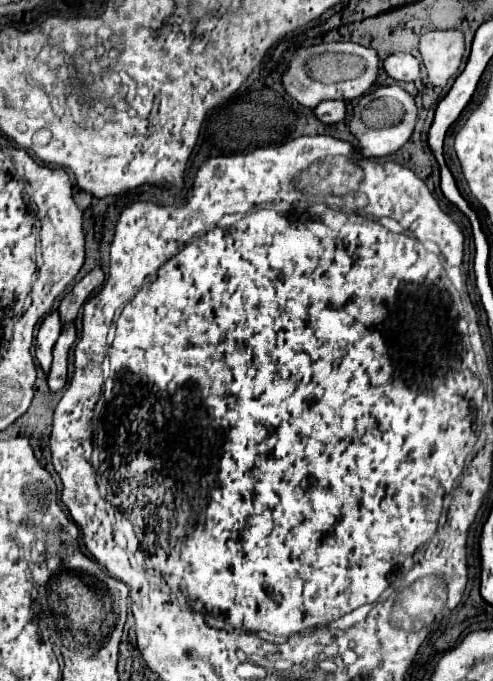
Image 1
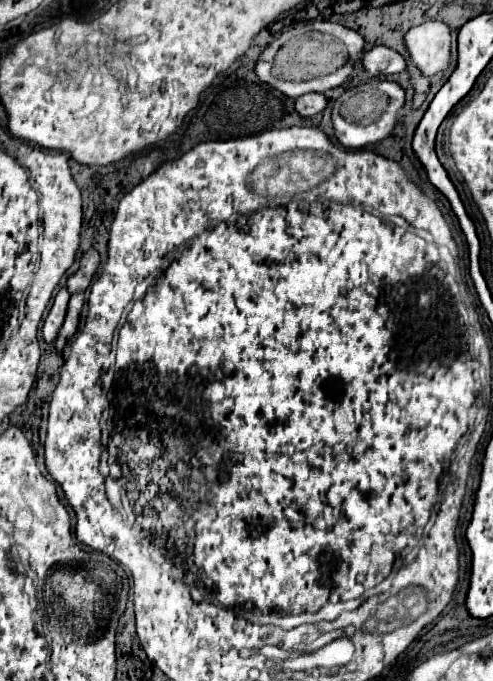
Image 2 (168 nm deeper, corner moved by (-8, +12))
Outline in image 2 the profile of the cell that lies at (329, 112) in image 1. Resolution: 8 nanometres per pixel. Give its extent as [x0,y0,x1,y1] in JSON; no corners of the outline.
[296,92,328,118]

